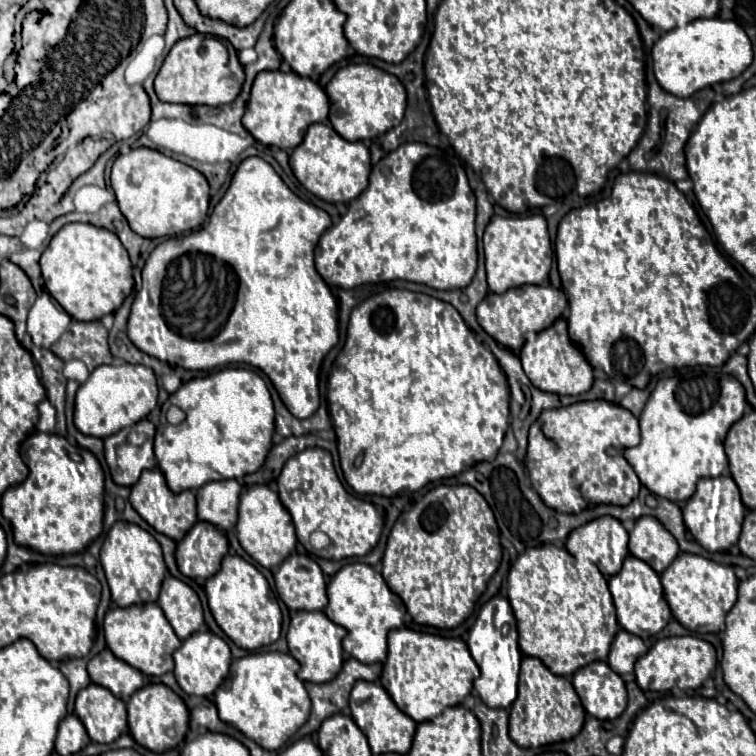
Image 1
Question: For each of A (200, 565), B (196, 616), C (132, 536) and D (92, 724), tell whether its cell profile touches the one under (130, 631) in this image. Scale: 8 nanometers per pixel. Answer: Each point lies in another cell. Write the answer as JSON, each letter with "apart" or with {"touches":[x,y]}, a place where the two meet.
{"A":"apart","B":{"touches":[168,621]},"C":{"touches":[133,604]},"D":"apart"}

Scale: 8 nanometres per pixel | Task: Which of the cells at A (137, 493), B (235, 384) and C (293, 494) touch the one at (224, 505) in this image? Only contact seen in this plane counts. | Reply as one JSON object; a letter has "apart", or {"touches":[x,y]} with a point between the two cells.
{"A":{"touches":[196,505]},"B":{"touches":[218,480]},"C":"apart"}

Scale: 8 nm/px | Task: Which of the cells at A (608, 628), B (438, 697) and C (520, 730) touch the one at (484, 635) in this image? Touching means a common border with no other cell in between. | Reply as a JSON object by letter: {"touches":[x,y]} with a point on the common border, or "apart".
{"A":{"touches":[516,623]},"B":{"touches":[473,660]},"C":{"touches":[518,682]}}

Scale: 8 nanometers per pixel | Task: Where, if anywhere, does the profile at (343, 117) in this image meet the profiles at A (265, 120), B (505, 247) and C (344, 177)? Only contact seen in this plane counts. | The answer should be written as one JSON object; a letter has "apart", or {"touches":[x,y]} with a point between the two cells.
{"A":{"touches":[328,103]},"B":"apart","C":{"touches":[342,136]}}

